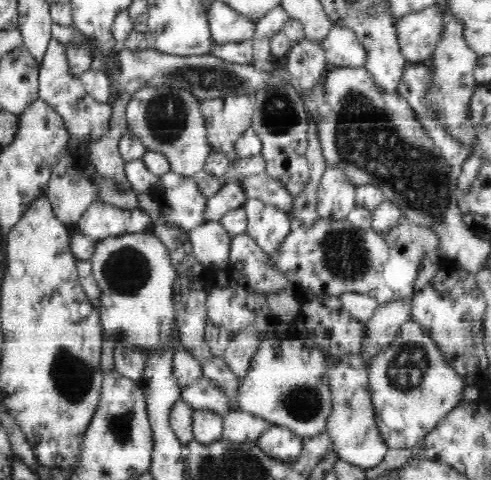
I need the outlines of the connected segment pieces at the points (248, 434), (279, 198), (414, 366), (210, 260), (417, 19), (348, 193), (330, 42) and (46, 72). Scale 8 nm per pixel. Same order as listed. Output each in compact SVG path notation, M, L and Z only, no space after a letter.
M234 408L223 416L221 438L234 446L242 443L256 443L259 436L270 427L271 424L266 423L264 419L258 419L257 416Z
M240 177L236 181L248 199L258 199L266 204L280 208L286 214L293 208L294 196L275 179L262 177Z
M415 320L405 322L396 334L394 343L374 359L367 372L370 378L370 403L373 406L377 431L390 451L412 451L416 446L421 446L424 437L443 422L444 416L463 403L462 393L466 388L464 378L456 374L441 355L436 343L425 332Z
M204 222L188 231L192 253L205 266L228 271L233 237L220 222Z
M440 2L426 6L420 12L404 14L396 22L397 43L408 62L428 60L438 46L443 32Z
M327 164L317 190L317 213L326 222L344 220L356 204L356 187L353 187L344 173Z
M334 25L322 40L327 64L340 68L358 68L365 65L366 49L348 26Z
M52 39L48 43L48 48L38 64L38 69L39 100L51 105L56 110L76 142L84 141L88 144L88 141L100 141L109 133L113 108L107 102L98 102L92 99L85 91L79 77L73 78L69 75L67 51L61 42Z

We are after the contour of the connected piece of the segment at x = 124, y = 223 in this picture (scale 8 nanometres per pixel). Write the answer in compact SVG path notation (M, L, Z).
M98 200L84 211L74 230L98 244L106 238L122 234L152 232L153 222L150 215L140 208L122 210Z

